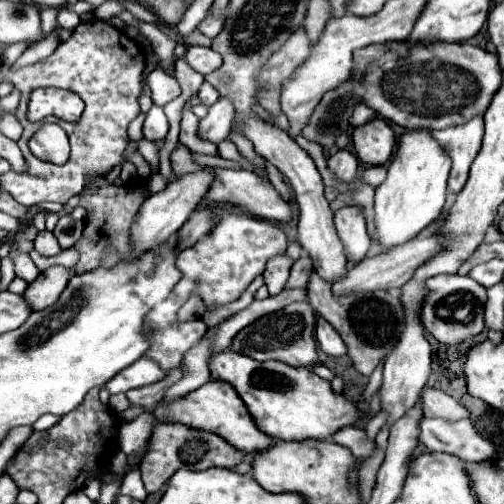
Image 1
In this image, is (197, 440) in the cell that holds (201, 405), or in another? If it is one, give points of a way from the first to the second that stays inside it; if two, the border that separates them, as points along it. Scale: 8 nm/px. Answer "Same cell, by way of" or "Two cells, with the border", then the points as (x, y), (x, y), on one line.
Two cells, with the border (156, 423), (183, 423), (194, 429), (211, 431), (222, 437), (223, 440), (226, 440), (236, 449), (245, 451), (249, 456)

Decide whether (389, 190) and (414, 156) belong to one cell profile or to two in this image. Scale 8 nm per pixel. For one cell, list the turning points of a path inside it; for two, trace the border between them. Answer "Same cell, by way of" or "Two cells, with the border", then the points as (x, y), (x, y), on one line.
Same cell, by way of (410, 178)

